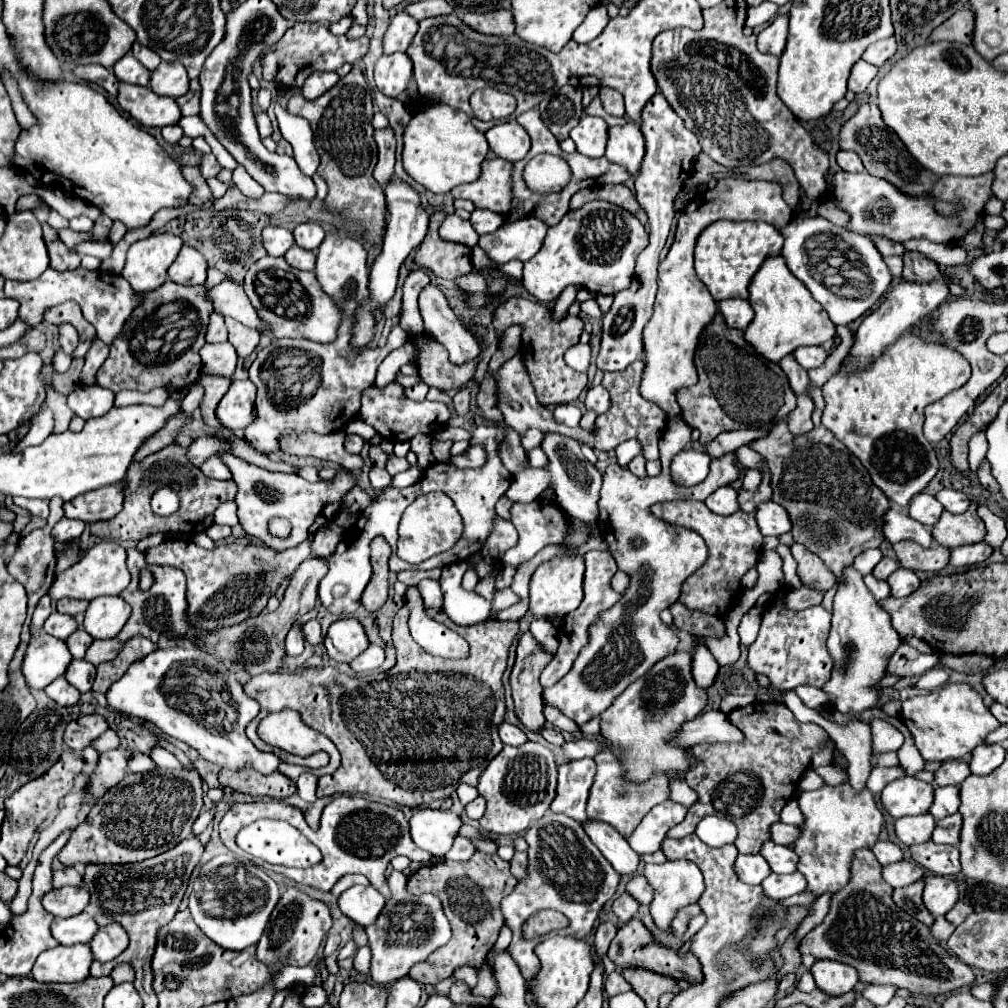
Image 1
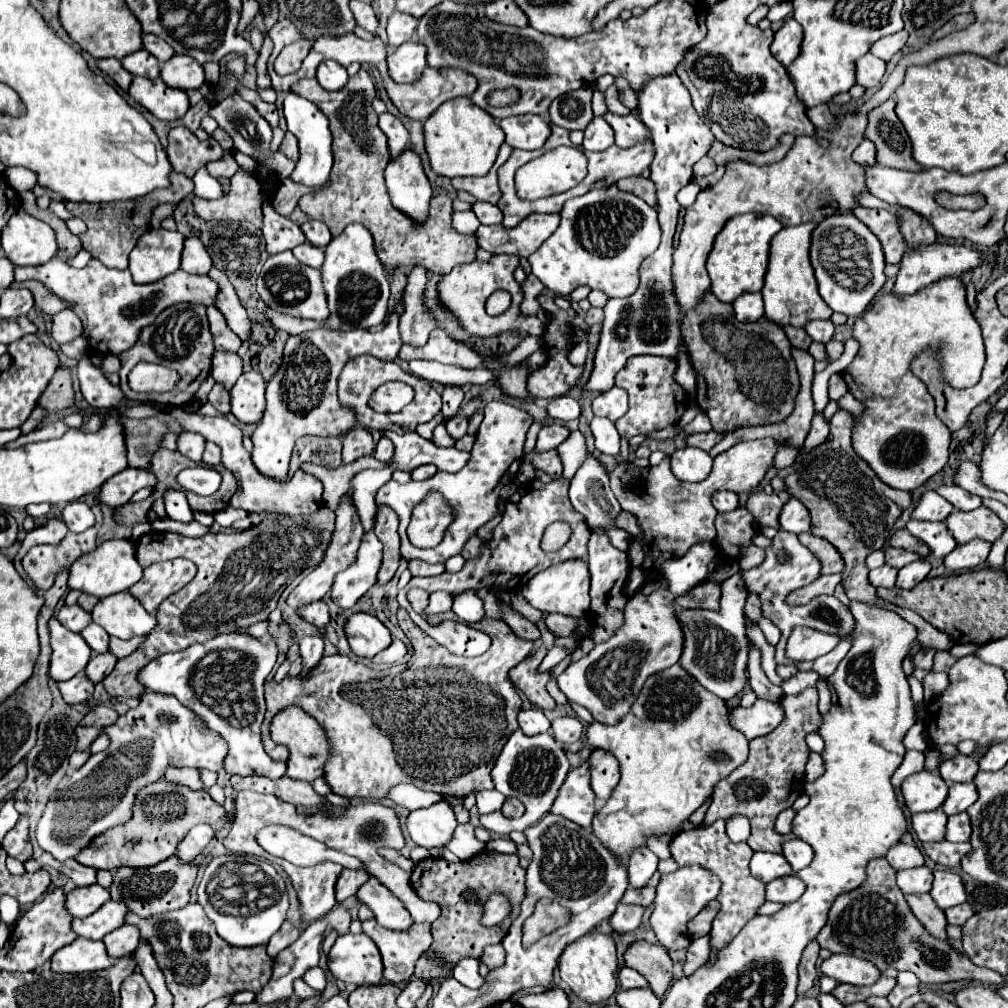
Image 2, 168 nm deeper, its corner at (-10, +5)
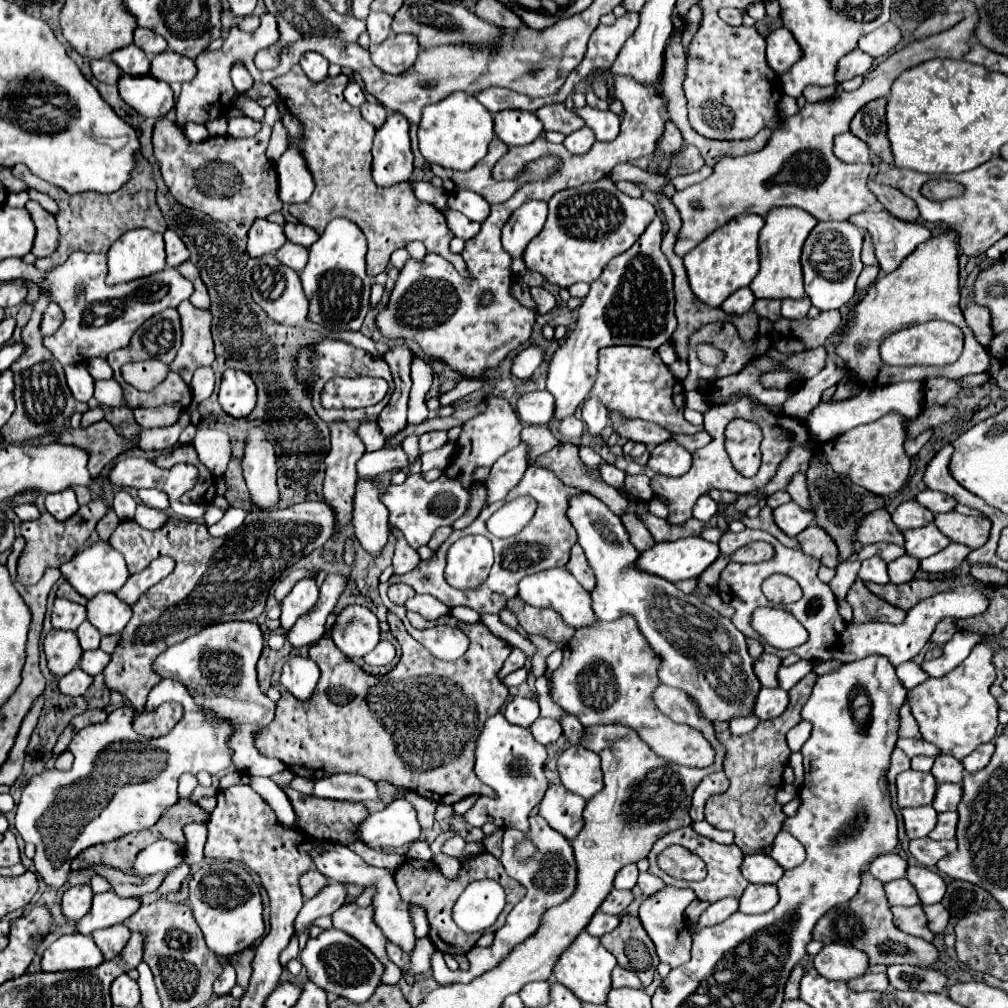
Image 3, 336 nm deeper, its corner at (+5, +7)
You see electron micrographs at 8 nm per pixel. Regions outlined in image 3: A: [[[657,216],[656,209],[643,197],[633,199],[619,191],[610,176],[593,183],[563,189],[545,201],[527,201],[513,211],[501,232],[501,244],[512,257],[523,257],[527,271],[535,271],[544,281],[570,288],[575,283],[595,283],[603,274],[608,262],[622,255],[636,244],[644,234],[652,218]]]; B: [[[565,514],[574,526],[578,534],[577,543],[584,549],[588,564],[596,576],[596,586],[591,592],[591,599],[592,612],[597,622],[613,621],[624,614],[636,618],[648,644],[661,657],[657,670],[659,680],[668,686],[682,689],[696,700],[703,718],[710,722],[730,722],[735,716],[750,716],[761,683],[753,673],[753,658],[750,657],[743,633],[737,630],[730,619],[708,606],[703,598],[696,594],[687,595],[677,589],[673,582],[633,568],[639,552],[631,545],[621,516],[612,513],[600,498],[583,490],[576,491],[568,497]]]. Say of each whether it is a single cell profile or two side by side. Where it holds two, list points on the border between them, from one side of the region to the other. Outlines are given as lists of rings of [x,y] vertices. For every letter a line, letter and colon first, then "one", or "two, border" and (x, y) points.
A: two, border (547, 202), (547, 213), (542, 228), (525, 245), (521, 255)
B: one

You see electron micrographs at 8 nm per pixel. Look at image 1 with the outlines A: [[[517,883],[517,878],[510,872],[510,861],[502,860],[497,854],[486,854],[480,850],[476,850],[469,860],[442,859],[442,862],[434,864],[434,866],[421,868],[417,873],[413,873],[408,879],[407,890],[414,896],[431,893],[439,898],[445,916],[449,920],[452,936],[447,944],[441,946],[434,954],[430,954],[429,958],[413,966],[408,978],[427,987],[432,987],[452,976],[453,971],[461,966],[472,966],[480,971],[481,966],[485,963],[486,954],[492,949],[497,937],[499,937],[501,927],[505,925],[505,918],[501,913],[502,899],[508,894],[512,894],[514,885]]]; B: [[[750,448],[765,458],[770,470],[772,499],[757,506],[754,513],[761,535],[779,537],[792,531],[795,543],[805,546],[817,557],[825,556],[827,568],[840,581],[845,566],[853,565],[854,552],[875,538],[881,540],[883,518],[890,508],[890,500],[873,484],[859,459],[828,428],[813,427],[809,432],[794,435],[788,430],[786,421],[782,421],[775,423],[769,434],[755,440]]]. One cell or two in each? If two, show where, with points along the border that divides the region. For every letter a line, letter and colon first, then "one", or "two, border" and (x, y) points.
A: one
B: two, border (772, 500), (786, 511), (792, 530)

